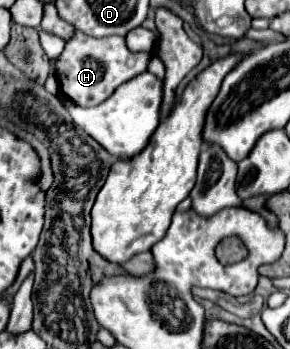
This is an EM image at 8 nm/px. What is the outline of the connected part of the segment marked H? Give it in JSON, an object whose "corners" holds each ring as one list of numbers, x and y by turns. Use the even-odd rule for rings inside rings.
{"corners":[[76,29,74,35,66,41,60,57,54,59,54,69,60,89,68,99,72,99,80,107,94,107,106,101,116,91,116,87,148,71,148,63,152,57,152,51,130,51,124,37,112,35,96,39]]}

